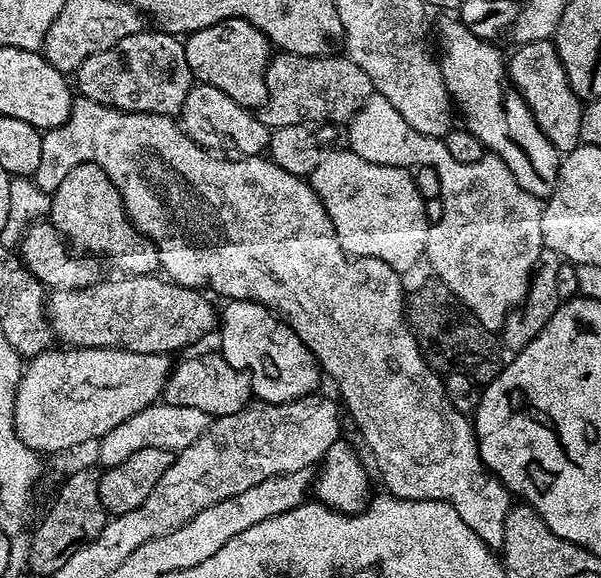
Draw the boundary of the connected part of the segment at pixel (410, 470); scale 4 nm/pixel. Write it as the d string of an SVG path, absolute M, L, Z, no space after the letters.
M80 96L74 97L73 107L71 112L67 116L67 120L63 124L59 124L54 130L46 130L41 136L42 152L39 155L39 166L36 171L31 175L36 186L40 188L43 192L47 192L52 195L55 188L59 188L59 184L63 184L63 176L67 176L67 172L71 172L71 168L75 168L79 164L87 164L88 162L93 162L99 168L103 168L103 172L107 172L107 176L111 180L111 184L115 184L115 188L119 192L119 196L123 200L123 208L127 212L129 217L129 222L137 231L139 231L143 236L147 236L155 244L155 248L159 252L159 260L161 261L161 270L163 271L164 277L170 282L178 282L181 286L192 286L194 288L206 288L205 286L210 286L217 294L222 294L222 299L225 300L247 300L248 302L258 302L263 304L268 310L273 311L278 318L282 318L285 323L287 323L292 330L296 332L299 336L299 340L303 340L303 344L307 344L307 348L315 356L318 366L321 367L322 371L326 375L329 374L333 377L333 382L337 385L337 390L341 393L340 401L343 403L345 401L344 409L347 411L349 409L349 414L353 417L353 422L357 425L357 430L361 433L361 438L363 441L369 445L369 450L373 453L373 458L377 461L377 466L381 469L381 474L385 477L385 487L384 489L388 493L392 494L395 498L402 498L403 500L439 500L440 502L449 502L455 508L455 512L459 512L459 516L463 516L463 524L467 524L467 528L471 528L471 532L475 532L475 536L479 536L479 540L483 540L487 545L489 545L490 550L497 552L500 551L501 545L503 544L503 526L507 524L507 512L511 509L511 495L509 489L505 487L500 480L494 476L491 471L483 464L483 460L479 456L479 448L477 447L477 436L473 432L473 423L464 414L460 414L454 406L449 403L447 396L445 395L445 383L443 381L442 375L438 374L436 370L431 369L427 363L425 363L425 357L421 355L421 350L417 346L417 338L413 335L413 331L409 329L409 323L405 321L405 303L407 301L407 290L401 287L402 275L395 269L391 268L391 264L383 264L383 260L378 258L354 258L346 252L343 247L339 244L339 236L335 232L335 224L331 224L331 216L327 216L327 208L323 208L323 200L319 200L319 196L313 191L312 186L309 185L308 181L302 175L292 174L287 172L283 168L279 168L279 164L275 164L273 159L268 156L254 156L254 157L238 157L236 160L238 162L224 162L221 158L212 158L214 156L206 147L196 144L192 139L185 134L181 126L178 125L176 121L170 115L167 114L144 114L143 112L131 112L130 110L116 110L111 108L107 104L99 104L95 100L90 98L83 98Z

